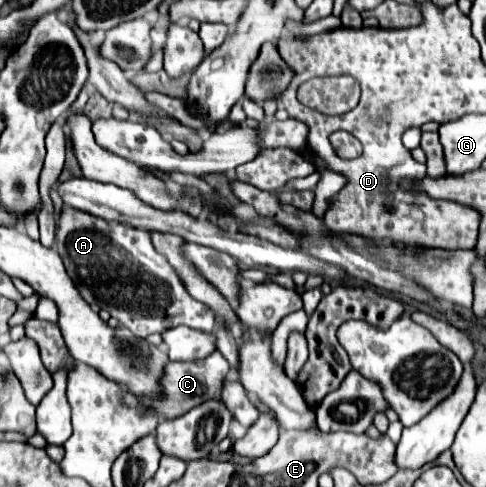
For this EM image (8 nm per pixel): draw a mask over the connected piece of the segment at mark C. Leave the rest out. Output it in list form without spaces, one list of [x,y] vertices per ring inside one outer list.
[[[218,350],[201,362],[169,362],[165,366],[165,376],[161,378],[161,386],[165,390],[165,396],[161,400],[141,398],[139,402],[147,408],[157,410],[157,414],[163,418],[177,418],[209,398],[219,398],[221,386],[223,386],[227,374],[229,374],[229,364],[225,362],[225,358]]]

